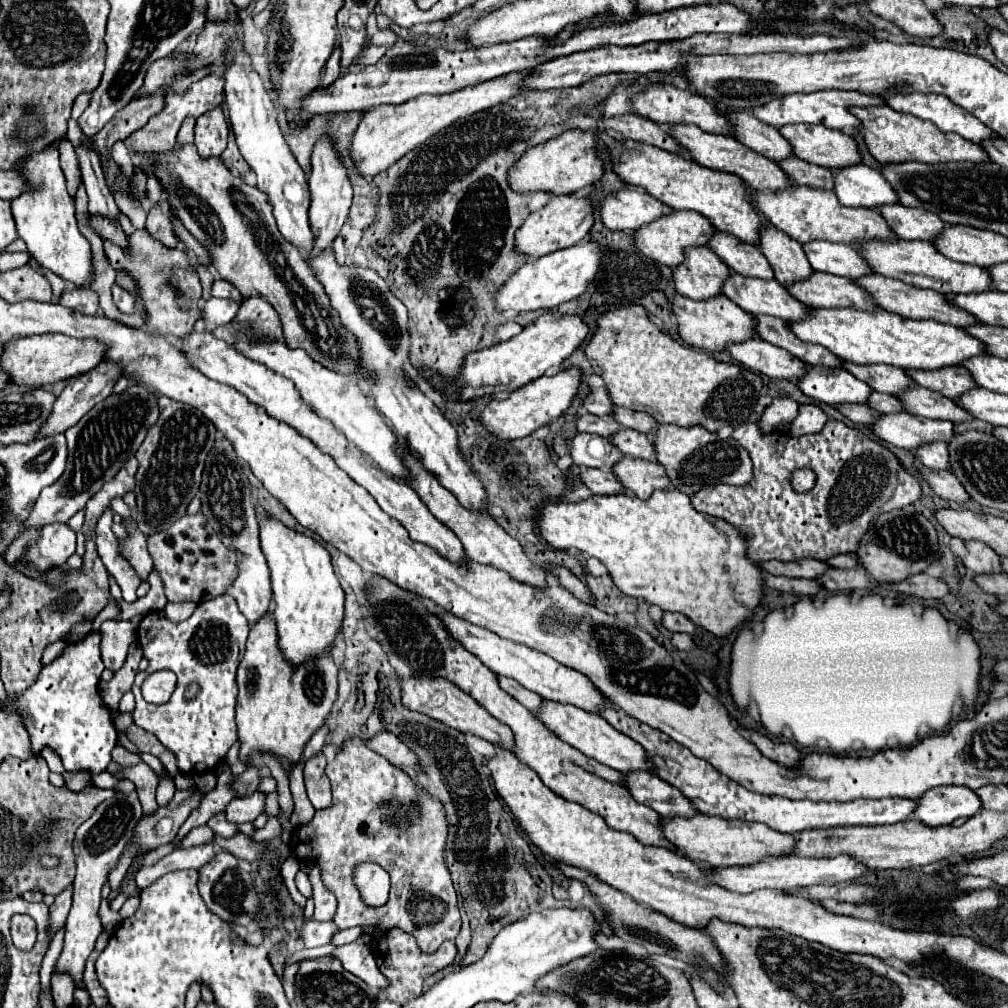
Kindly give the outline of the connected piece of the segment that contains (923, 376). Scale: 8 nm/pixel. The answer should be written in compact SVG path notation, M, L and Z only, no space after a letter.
M946 366L946 370L934 370L934 374L930 374L930 370L906 370L906 374L910 374L918 386L930 388L948 398L958 398L966 390L978 388L962 366Z

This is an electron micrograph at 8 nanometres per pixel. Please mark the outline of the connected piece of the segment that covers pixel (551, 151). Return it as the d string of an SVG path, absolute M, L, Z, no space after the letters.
M568 130L568 132L562 132L558 138L552 138L544 144L538 144L526 150L526 154L522 154L522 158L518 158L518 162L510 168L510 174L508 174L510 188L522 194L542 190L542 192L562 196L562 194L572 194L586 186L596 184L604 172L602 162L596 158L596 146L594 146L596 138L598 134Z

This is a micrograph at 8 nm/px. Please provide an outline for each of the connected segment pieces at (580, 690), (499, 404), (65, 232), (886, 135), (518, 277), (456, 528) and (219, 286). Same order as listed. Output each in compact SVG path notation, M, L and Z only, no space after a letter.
M444 612L444 614L438 614L438 618L440 618L440 622L444 622L446 630L452 634L452 638L456 642L460 642L470 654L474 654L494 674L514 678L522 686L526 686L528 690L540 694L546 700L572 704L572 706L578 706L578 708L588 710L592 714L596 714L598 708L606 706L606 698L592 686L590 680L586 680L586 676L582 676L580 672L570 670L570 668L554 662L546 654L530 650L528 646L522 646L522 644L516 644L516 642L510 642L510 640L502 640L502 638L498 638L498 634L494 634L494 632L482 628L482 626L474 626L472 622L466 622L462 618L454 618L454 614Z
M568 368L560 370L554 376L542 376L522 386L522 390L514 390L506 400L490 400L480 414L480 424L498 440L516 440L530 436L534 430L546 426L548 422L556 420L560 414L568 410L568 406L576 398L578 384L580 384L580 368Z
M46 146L42 152L28 154L26 166L20 170L26 180L34 186L30 194L22 194L12 200L12 214L18 226L18 236L26 242L28 254L50 272L60 278L74 282L74 286L82 288L92 282L92 248L90 242L80 234L76 216L74 216L74 200L66 192L66 180L60 168L58 150L54 146Z
M852 106L850 112L860 118L860 134L864 138L864 144L868 146L868 152L882 164L890 162L986 162L988 156L982 146L974 146L974 142L966 142L966 138L958 138L958 134L946 134L938 130L932 122L922 122L920 118L914 118L912 114L902 114L896 110L890 110L890 106Z
M584 240L566 250L542 256L538 260L526 262L518 268L494 294L496 310L510 314L524 314L534 310L552 310L560 304L578 298L588 284L594 280L600 264L600 246L592 240Z
M398 446L400 454L404 456L404 462L406 466L410 468L410 486L418 492L420 500L428 506L428 510L442 522L446 524L454 534L456 538L462 542L464 546L464 552L470 560L476 560L480 564L488 564L488 566L494 566L494 568L500 568L500 570L506 570L512 578L520 580L520 582L528 582L532 586L548 586L546 584L546 574L542 568L538 568L536 564L532 564L528 560L528 556L524 554L522 546L518 540L514 540L510 534L506 534L496 522L492 516L488 514L472 514L470 510L466 510L460 502L456 502L454 494L452 492L446 492L446 488L442 488L438 484L438 480L428 474L420 462L414 460L414 456L410 456L406 452L404 446Z
M216 280L214 286L212 286L212 296L218 296L218 298L226 298L226 300L234 300L240 304L240 292L230 284L230 282L224 282L224 280Z

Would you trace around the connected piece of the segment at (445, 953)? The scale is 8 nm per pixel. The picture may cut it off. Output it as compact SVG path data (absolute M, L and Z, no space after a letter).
M394 928L394 930L386 932L384 936L376 938L372 946L374 946L372 950L374 950L376 964L378 964L380 972L388 978L388 986L384 990L380 990L378 996L388 998L388 1000L392 1000L396 1004L406 1004L412 998L418 998L420 990L422 990L422 978L446 968L456 958L454 942L444 942L434 954L424 954L424 952L418 950L418 946L416 946L412 936L402 932L402 930L398 930L398 928Z

